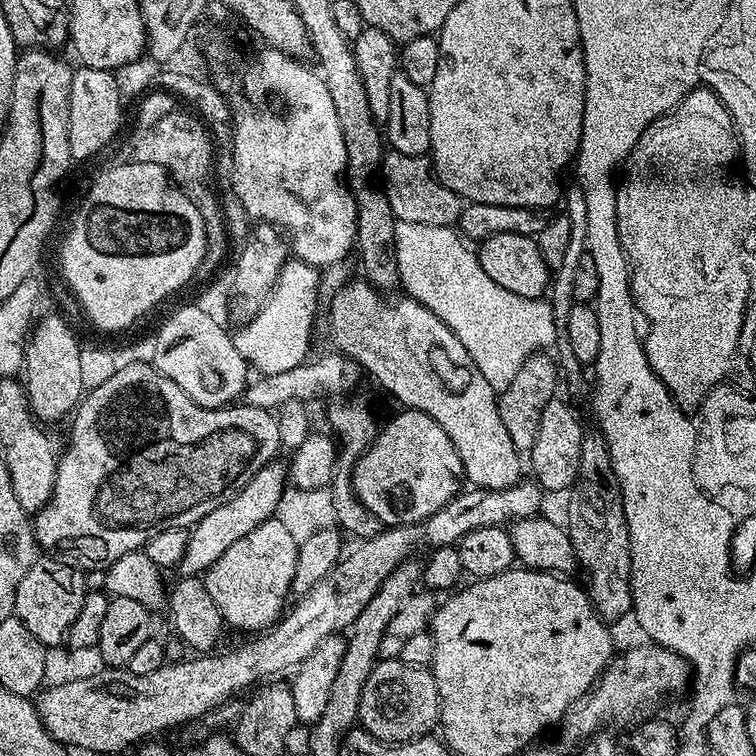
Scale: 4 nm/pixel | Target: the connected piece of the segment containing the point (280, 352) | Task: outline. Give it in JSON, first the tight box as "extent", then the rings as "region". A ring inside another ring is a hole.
{"extent":[231,258,321,376],"region":[[[289,258],[280,270],[280,280],[264,301],[260,311],[231,333],[238,354],[248,361],[257,373],[269,376],[294,370],[294,366],[309,359],[312,326],[316,320],[316,287],[320,284],[321,269],[295,258]]]}

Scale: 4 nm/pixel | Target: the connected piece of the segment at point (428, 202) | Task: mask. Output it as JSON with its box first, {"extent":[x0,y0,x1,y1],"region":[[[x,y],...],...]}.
{"extent":[382,150,462,226],"region":[[[391,150],[383,153],[382,191],[397,220],[422,222],[422,226],[452,226],[459,221],[462,201],[436,177],[428,156],[411,156]]]}

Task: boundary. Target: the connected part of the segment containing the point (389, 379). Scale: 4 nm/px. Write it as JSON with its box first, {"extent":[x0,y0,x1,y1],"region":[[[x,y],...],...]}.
{"extent":[328,279,522,490],"region":[[[357,279],[332,296],[328,324],[332,327],[332,340],[337,344],[333,345],[343,355],[355,360],[367,375],[369,372],[394,399],[401,400],[404,408],[430,414],[430,418],[450,434],[450,442],[454,442],[454,450],[458,450],[458,458],[462,458],[464,480],[472,483],[469,485],[473,489],[498,490],[521,483],[522,456],[516,451],[514,442],[510,442],[506,426],[502,426],[498,393],[486,378],[482,378],[482,370],[474,366],[466,346],[462,346],[456,335],[436,315],[426,310],[426,306],[411,298],[388,301],[389,297],[373,288],[367,280]]]}

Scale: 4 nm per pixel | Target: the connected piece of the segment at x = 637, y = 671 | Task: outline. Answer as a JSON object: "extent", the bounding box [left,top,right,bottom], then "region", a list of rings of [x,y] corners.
{"extent":[558,642,690,749],"region":[[[643,642],[637,648],[613,655],[591,692],[567,712],[558,725],[560,740],[566,747],[575,749],[596,733],[611,729],[615,720],[627,726],[645,719],[668,695],[676,696],[690,684],[690,665],[687,660],[660,644]]]}

